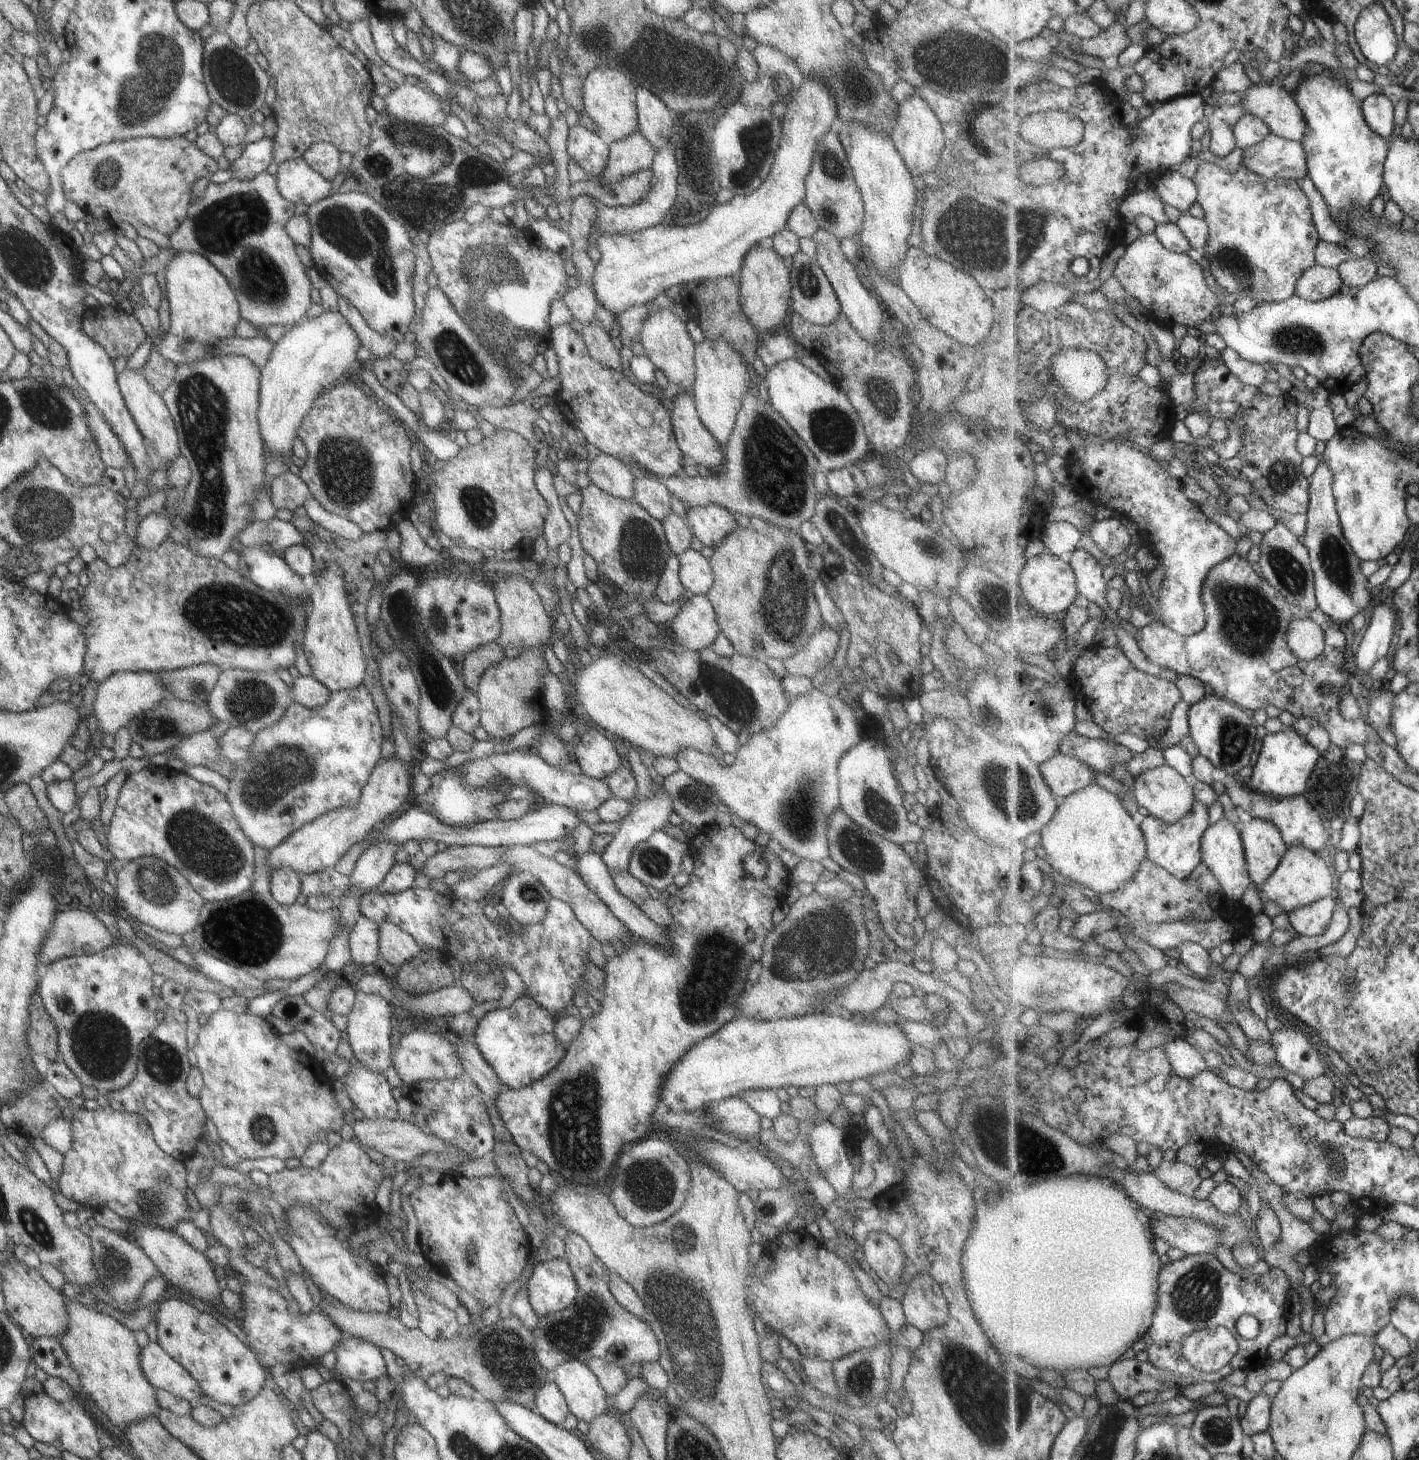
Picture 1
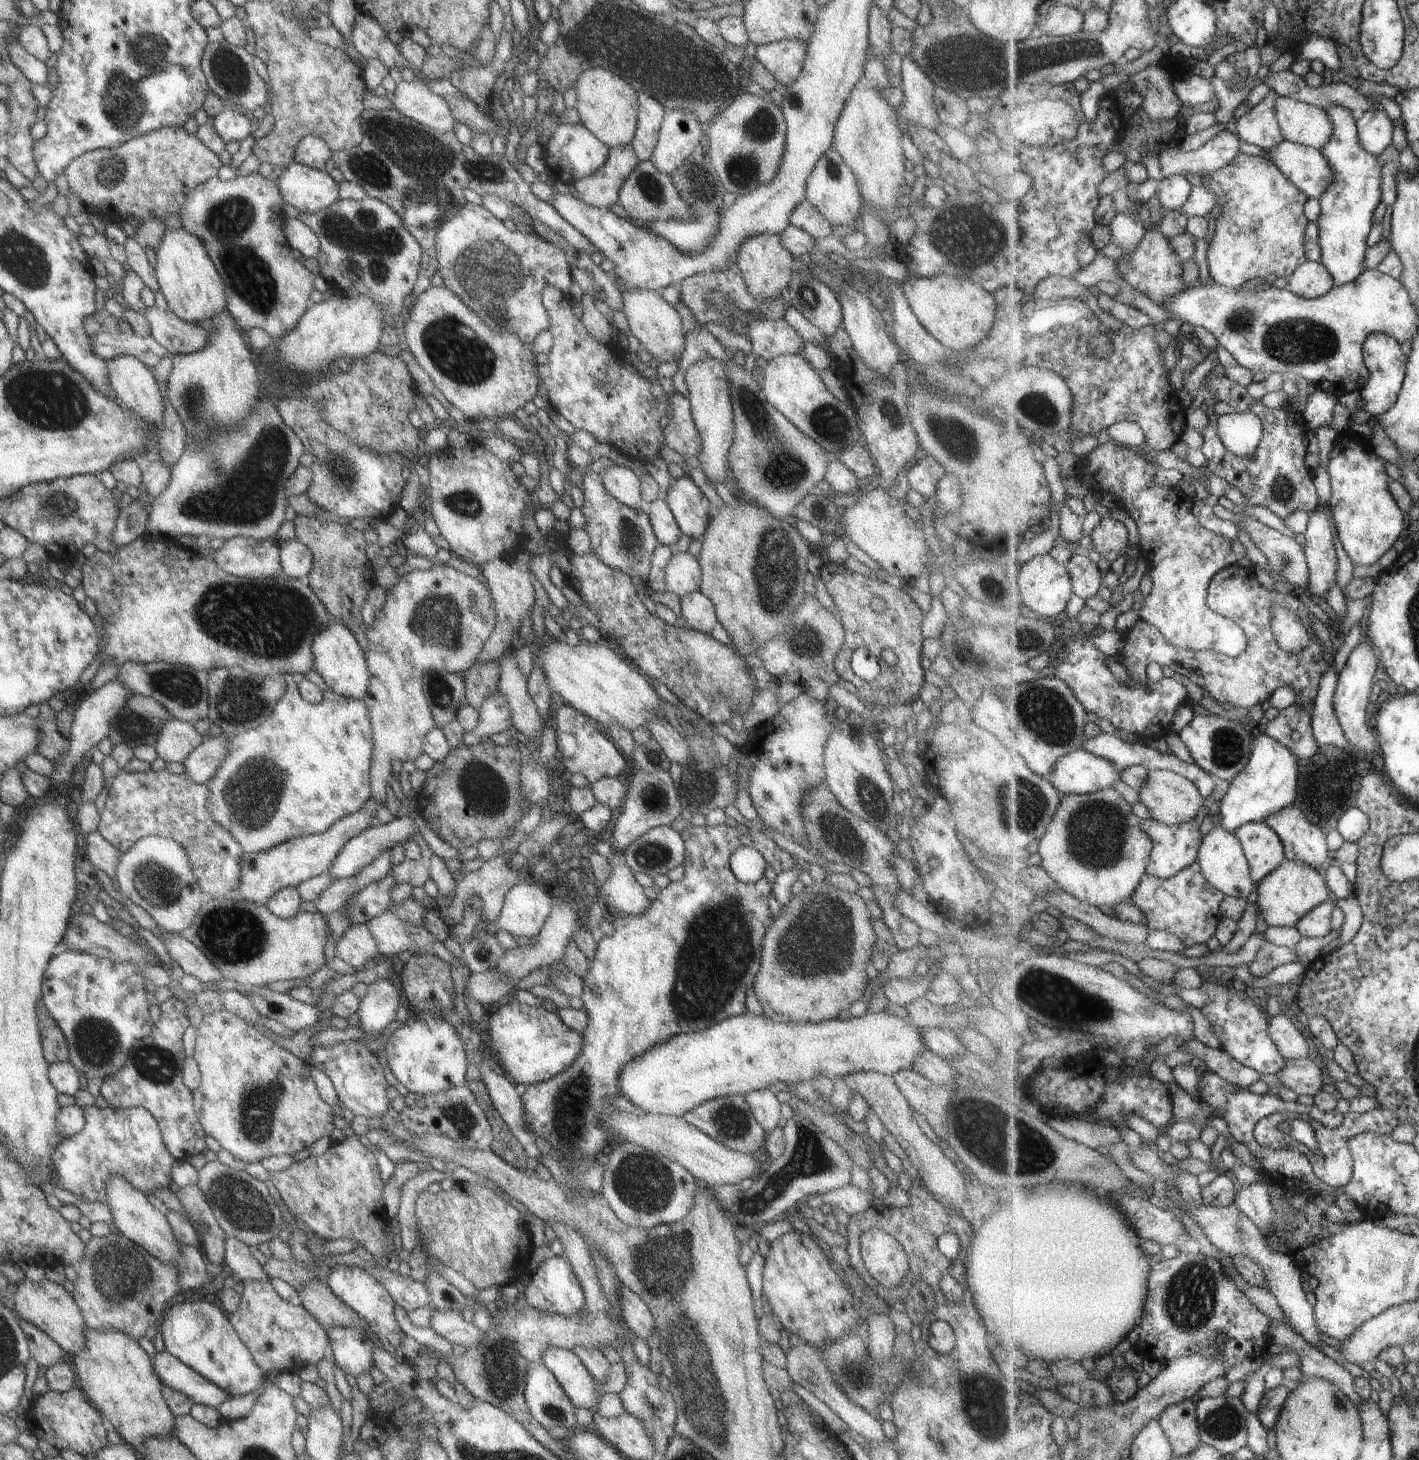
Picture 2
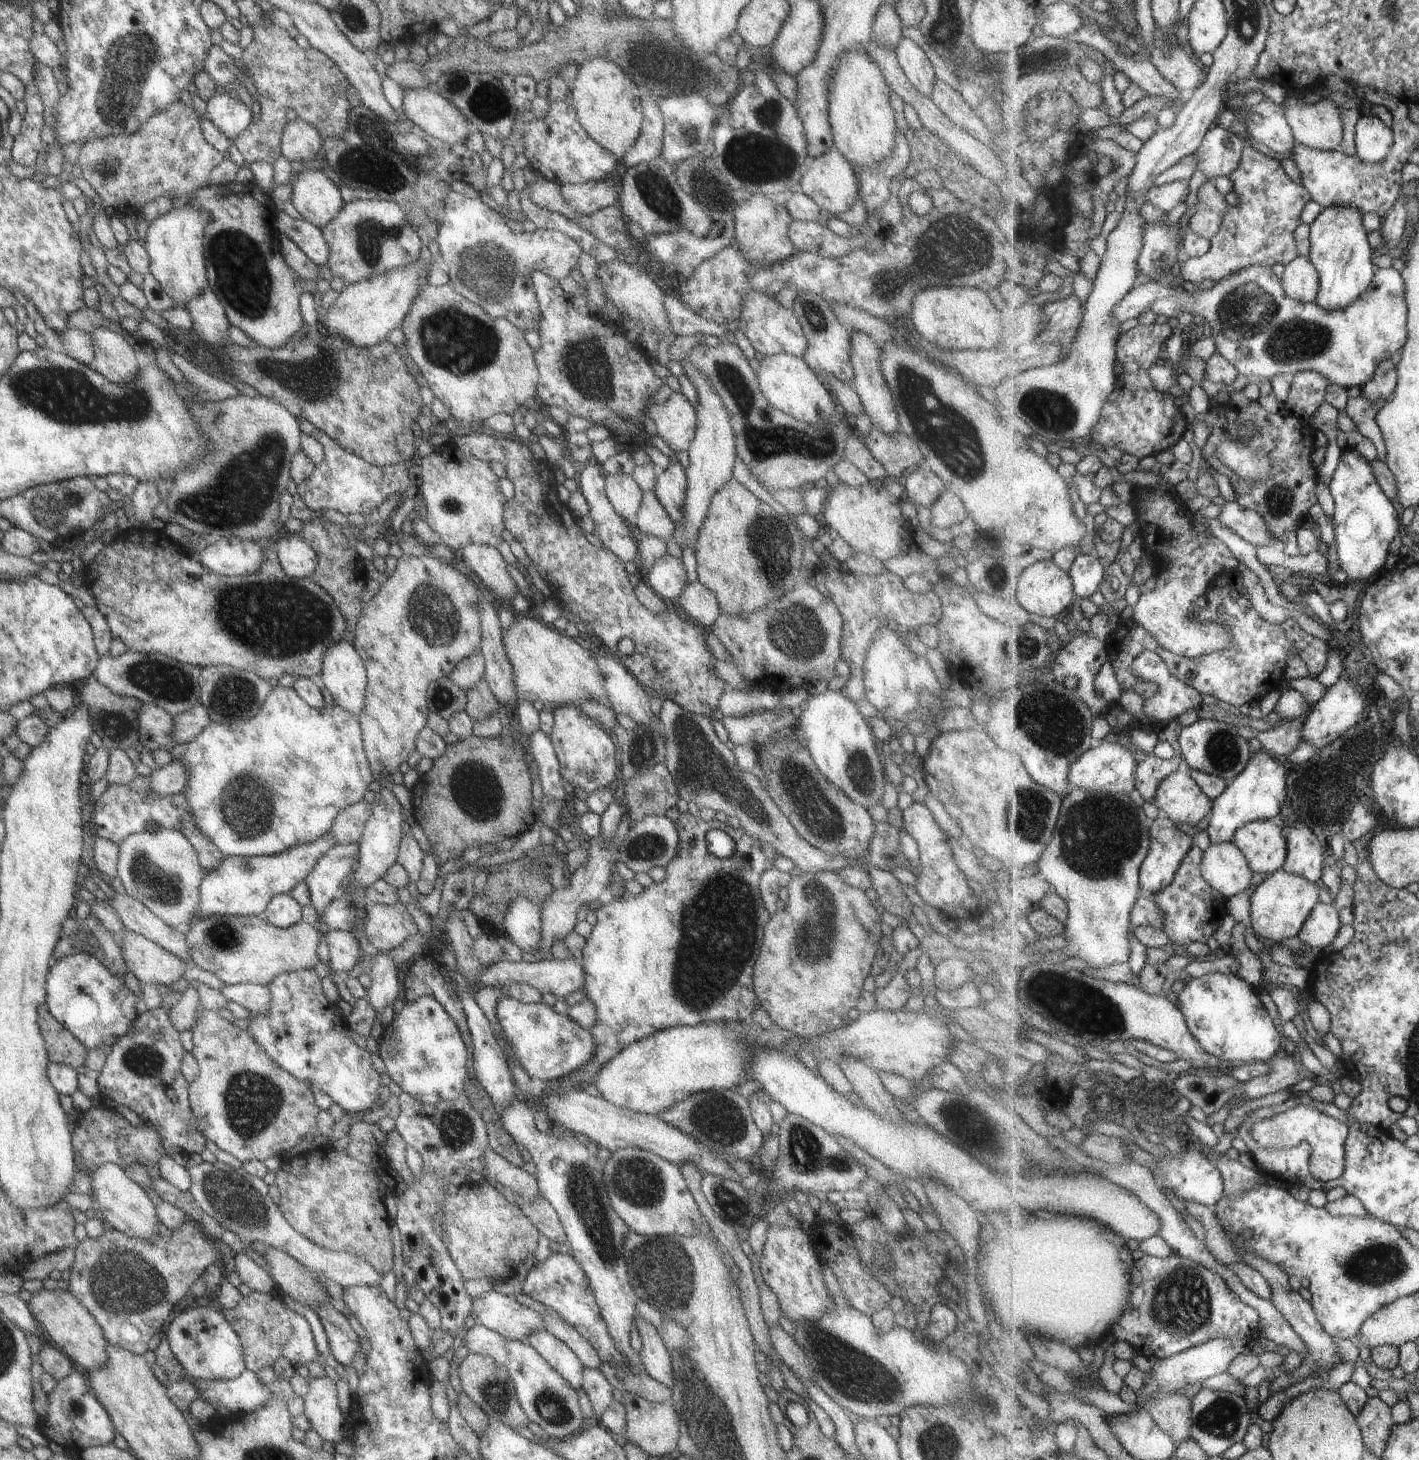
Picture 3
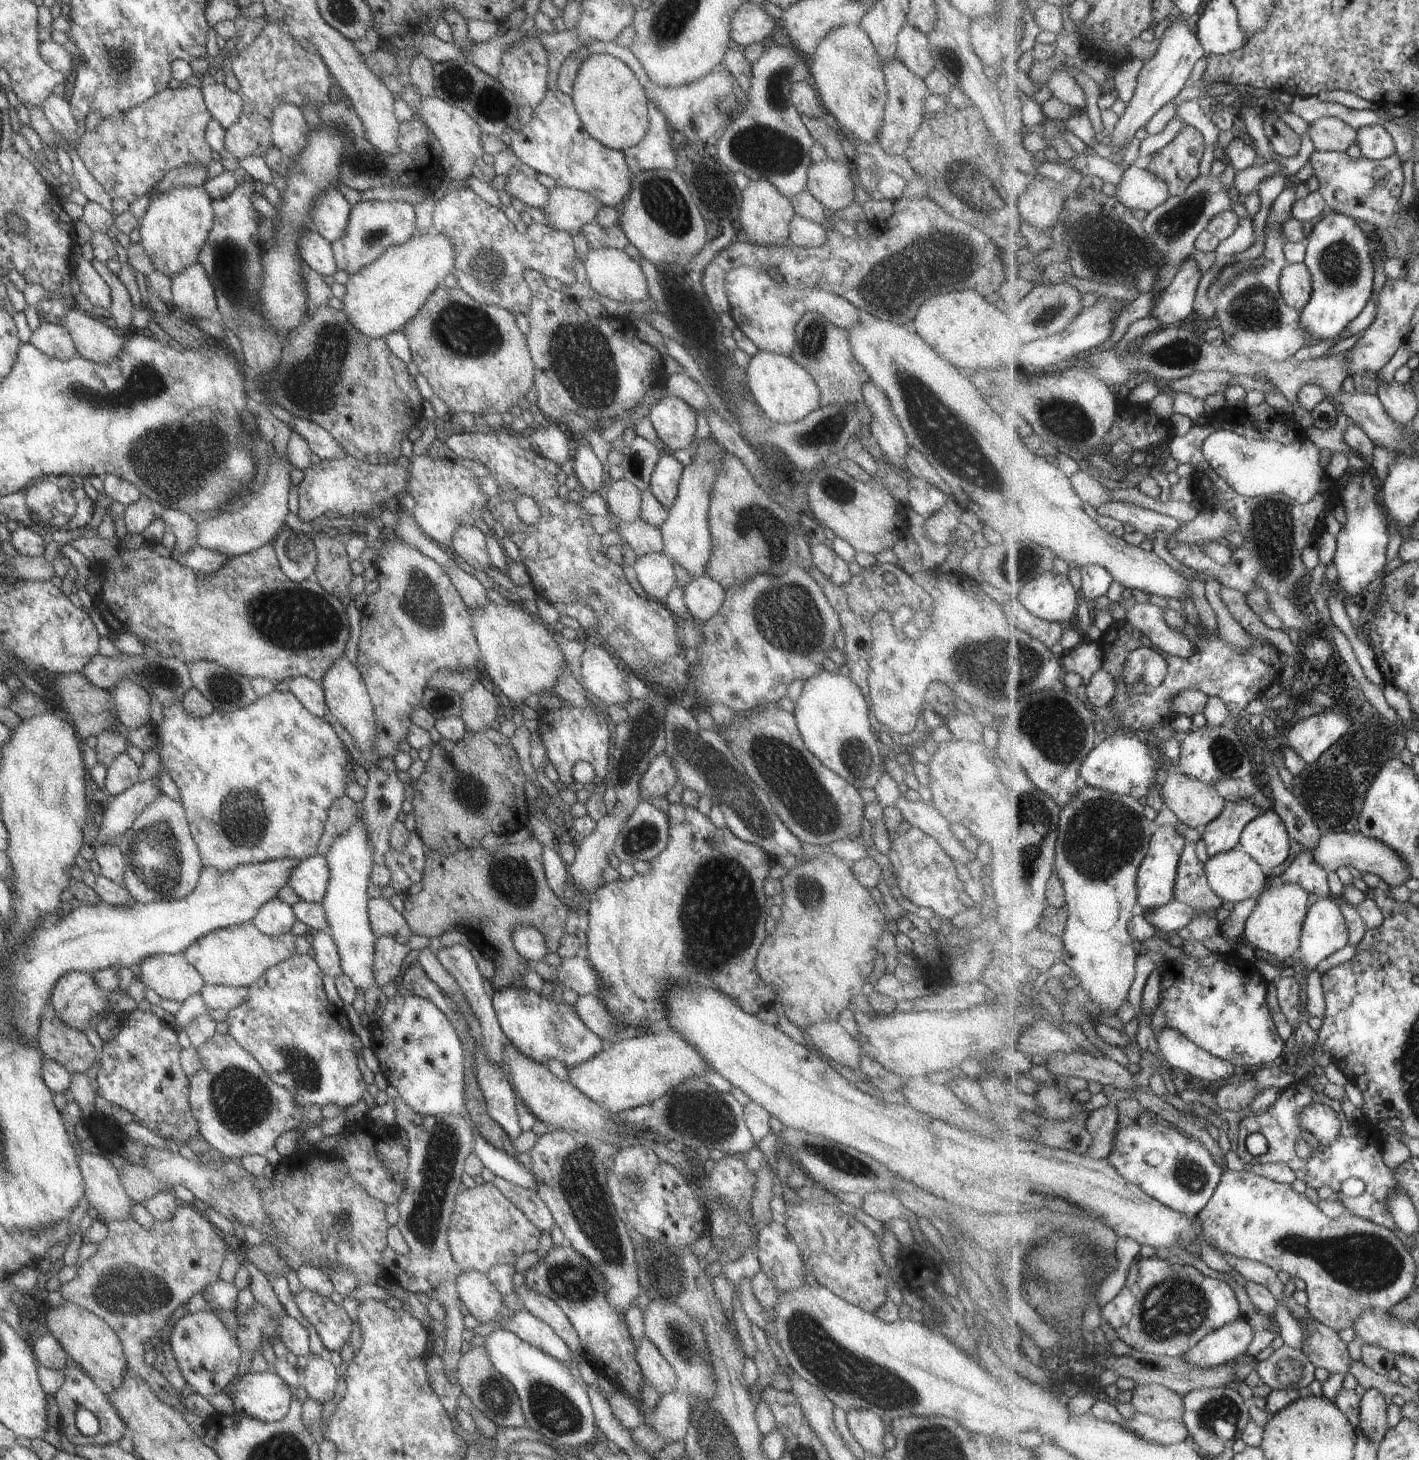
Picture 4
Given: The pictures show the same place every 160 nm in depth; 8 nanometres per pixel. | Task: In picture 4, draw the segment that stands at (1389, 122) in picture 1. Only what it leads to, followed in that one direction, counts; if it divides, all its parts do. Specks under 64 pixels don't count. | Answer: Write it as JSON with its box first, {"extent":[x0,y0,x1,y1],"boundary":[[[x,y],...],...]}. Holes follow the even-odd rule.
{"extent":[1356,124,1395,161],"boundary":[[[1383,124],[1367,125],[1358,129],[1356,143],[1366,159],[1378,161],[1395,153],[1393,136]]]}

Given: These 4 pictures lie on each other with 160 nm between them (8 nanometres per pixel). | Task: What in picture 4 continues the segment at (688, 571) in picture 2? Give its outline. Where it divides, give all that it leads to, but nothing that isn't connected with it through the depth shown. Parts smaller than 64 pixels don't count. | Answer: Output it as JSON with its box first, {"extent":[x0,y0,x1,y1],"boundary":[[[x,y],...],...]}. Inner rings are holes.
{"extent":[632,552,675,603],"boundary":[[[663,552],[636,557],[632,568],[646,596],[660,603],[675,586],[672,562]]]}

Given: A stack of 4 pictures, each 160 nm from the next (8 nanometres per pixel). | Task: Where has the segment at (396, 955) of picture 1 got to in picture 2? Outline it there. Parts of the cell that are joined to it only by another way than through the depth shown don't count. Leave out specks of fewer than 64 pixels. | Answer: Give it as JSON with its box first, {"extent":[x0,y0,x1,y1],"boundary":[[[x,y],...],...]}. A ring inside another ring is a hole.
{"extent":[366,909,434,958],"boundary":[[[385,909],[366,922],[373,937],[378,955],[393,958],[395,955],[427,954],[434,936],[423,926],[403,923],[389,909]]]}

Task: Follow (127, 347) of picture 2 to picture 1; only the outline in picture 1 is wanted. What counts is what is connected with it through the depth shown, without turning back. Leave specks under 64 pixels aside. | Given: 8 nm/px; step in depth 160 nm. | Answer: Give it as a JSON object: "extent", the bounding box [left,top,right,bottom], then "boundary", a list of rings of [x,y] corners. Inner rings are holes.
{"extent":[150,250,240,364],"boundary":[[[177,250],[164,266],[164,270],[169,330],[150,348],[173,364],[187,364],[207,358],[211,346],[215,346],[221,338],[233,336],[235,324],[240,320],[232,289],[209,260],[189,250]]]}

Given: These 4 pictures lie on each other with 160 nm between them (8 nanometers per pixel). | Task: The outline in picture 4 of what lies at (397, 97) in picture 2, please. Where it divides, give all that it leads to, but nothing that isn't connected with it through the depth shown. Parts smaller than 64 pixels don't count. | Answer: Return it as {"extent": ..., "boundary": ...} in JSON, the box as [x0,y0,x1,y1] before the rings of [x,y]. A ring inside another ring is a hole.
{"extent":[417,97,482,182],"boundary":[[[421,97],[417,106],[417,115],[441,146],[440,164],[450,180],[462,182],[471,179],[470,172],[476,168],[482,155],[479,125],[463,110],[447,104],[437,97]]]}

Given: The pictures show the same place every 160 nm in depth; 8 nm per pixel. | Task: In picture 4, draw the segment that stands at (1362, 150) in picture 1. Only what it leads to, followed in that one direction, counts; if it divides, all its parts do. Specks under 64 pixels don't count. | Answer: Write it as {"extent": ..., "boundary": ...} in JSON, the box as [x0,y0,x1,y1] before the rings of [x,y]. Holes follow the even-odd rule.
{"extent":[1302,211,1375,343],"boundary":[[[1330,211],[1314,224],[1307,239],[1303,262],[1312,273],[1314,291],[1309,304],[1302,309],[1302,321],[1316,343],[1335,340],[1365,310],[1373,296],[1375,268],[1369,236],[1359,228],[1359,223],[1353,217]]]}

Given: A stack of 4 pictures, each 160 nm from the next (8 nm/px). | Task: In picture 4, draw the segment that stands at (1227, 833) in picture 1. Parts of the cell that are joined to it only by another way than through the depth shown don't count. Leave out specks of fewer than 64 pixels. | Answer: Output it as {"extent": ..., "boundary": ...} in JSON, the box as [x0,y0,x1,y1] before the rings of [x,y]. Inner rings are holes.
{"extent":[1204,847,1266,900],"boundary":[[[1239,847],[1210,857],[1204,867],[1210,887],[1223,900],[1257,899],[1266,889],[1264,869]]]}

